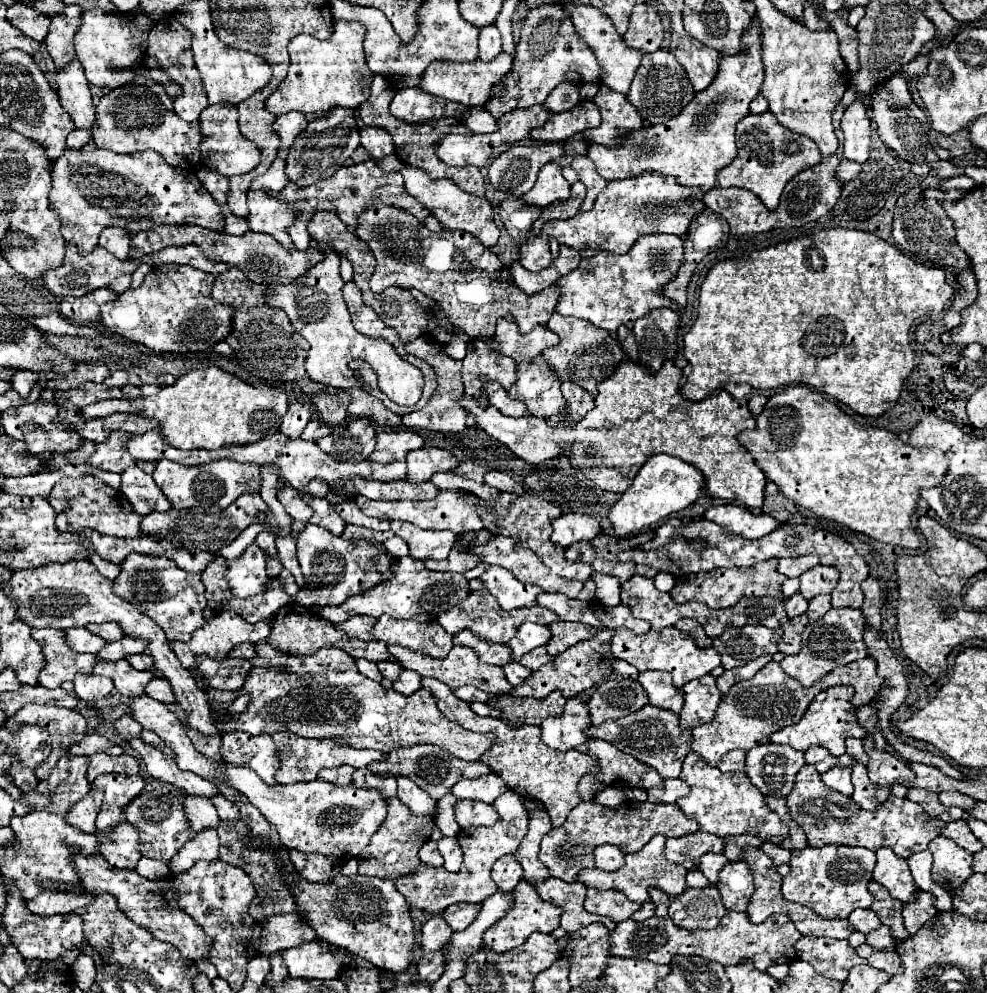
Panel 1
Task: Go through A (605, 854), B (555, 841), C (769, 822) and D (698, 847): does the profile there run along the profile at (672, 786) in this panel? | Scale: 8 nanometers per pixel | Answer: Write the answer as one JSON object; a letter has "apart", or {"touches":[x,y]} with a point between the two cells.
{"A":"apart","B":{"touches":[660,802]},"C":{"touches":[688,789]},"D":"apart"}

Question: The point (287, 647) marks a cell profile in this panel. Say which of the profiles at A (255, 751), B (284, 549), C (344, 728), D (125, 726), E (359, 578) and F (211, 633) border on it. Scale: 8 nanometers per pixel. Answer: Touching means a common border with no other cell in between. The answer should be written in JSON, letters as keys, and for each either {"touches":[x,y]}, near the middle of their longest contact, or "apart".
{"A":"apart","B":"apart","C":{"touches":[325,646]},"D":"apart","E":{"touches":[301,604]},"F":{"touches":[270,629]}}

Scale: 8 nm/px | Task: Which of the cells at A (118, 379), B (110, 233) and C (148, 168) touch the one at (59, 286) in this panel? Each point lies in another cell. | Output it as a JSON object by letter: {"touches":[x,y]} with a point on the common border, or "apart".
{"A":"apart","B":{"touches":[111,252]},"C":{"touches":[77,247]}}

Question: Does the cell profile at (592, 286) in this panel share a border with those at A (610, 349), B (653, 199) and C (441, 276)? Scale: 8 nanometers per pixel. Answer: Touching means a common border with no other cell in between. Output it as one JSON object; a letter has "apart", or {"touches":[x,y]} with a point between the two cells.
{"A":{"touches":[587,321]},"B":{"touches":[633,244]},"C":{"touches":[558,296]}}

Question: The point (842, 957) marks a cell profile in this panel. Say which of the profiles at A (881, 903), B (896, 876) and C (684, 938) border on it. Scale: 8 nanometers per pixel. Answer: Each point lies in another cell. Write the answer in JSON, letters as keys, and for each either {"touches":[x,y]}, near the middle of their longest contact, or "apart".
{"A":"apart","B":"apart","C":{"touches":[794,947]}}

